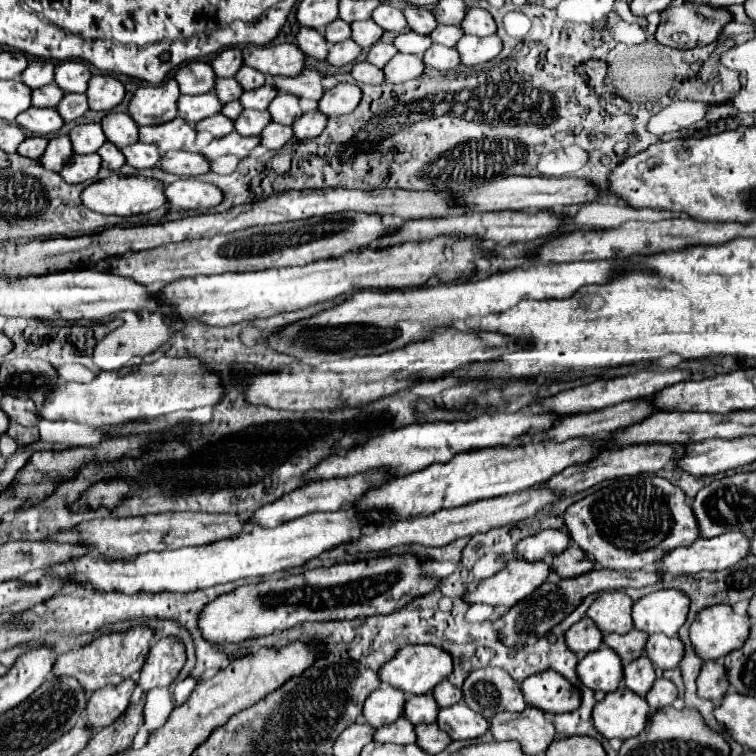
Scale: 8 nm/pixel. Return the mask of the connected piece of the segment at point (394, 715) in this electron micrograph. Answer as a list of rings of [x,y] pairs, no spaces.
[[[383,684],[375,692],[369,694],[363,706],[363,718],[373,728],[381,728],[385,724],[393,724],[405,712],[405,692],[393,686]]]

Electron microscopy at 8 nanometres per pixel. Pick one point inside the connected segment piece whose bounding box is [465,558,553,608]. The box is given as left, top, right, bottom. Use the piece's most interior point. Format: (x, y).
(520, 578)

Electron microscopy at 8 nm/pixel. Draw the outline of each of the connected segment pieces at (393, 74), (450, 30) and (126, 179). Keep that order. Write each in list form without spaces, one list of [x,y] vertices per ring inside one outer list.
[[[397,54],[389,64],[383,68],[387,82],[401,84],[411,78],[419,78],[425,72],[425,62],[419,56],[413,54]]]
[[[439,24],[439,28],[435,28],[435,32],[431,32],[433,42],[437,44],[445,44],[445,46],[457,46],[459,38],[463,36],[463,30],[459,26],[447,26],[447,24]]]
[[[111,174],[105,180],[89,184],[81,200],[87,208],[101,212],[101,214],[115,214],[115,216],[135,216],[135,214],[147,214],[151,210],[161,208],[165,200],[165,186],[161,180],[155,178],[145,178],[145,176],[121,176],[121,174]]]

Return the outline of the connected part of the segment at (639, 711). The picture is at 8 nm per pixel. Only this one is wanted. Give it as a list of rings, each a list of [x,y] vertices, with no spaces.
[[[625,686],[607,694],[593,708],[593,724],[605,738],[633,738],[645,730],[647,720],[649,704]]]

